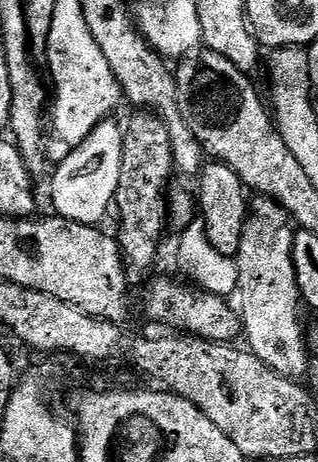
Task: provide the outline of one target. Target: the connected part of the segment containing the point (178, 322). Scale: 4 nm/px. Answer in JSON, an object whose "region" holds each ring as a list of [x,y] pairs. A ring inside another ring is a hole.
{"region":[[[155,280],[147,288],[147,316],[151,320],[164,320],[167,324],[172,324],[172,329],[182,330],[184,333],[190,334],[192,337],[201,340],[213,340],[216,342],[235,342],[241,336],[241,321],[238,311],[234,307],[231,308],[226,299],[221,296],[214,296],[208,292],[188,286],[186,283],[178,284],[175,280]]]}

